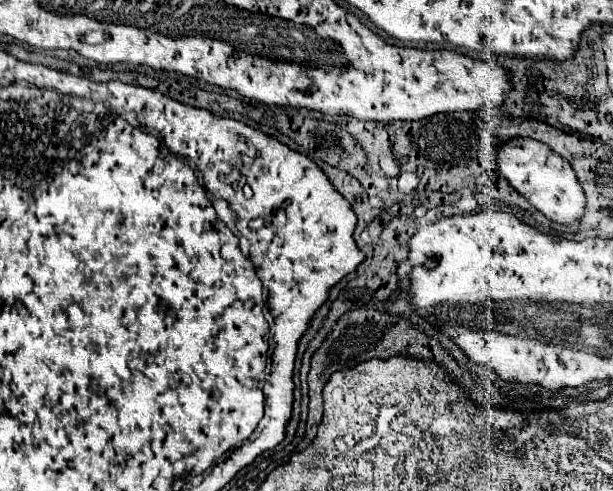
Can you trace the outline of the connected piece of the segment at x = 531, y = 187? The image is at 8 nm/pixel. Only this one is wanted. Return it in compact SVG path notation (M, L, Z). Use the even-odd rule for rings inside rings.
M512 139L498 149L498 165L510 185L550 221L556 221L560 225L572 225L584 217L584 189L580 187L570 163L556 155L548 145L534 139Z

